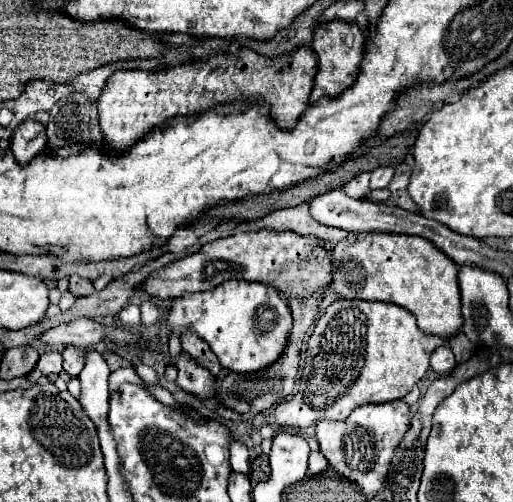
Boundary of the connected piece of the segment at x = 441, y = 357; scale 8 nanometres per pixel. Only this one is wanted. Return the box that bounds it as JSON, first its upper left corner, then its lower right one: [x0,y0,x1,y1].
[431,346,455,374]

